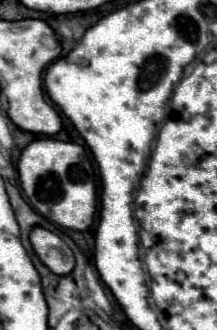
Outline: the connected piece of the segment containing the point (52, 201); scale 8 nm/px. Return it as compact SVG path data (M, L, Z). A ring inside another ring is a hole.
M55 138L33 140L23 148L17 162L17 172L29 204L47 220L81 232L91 226L97 194L93 166L83 146Z

